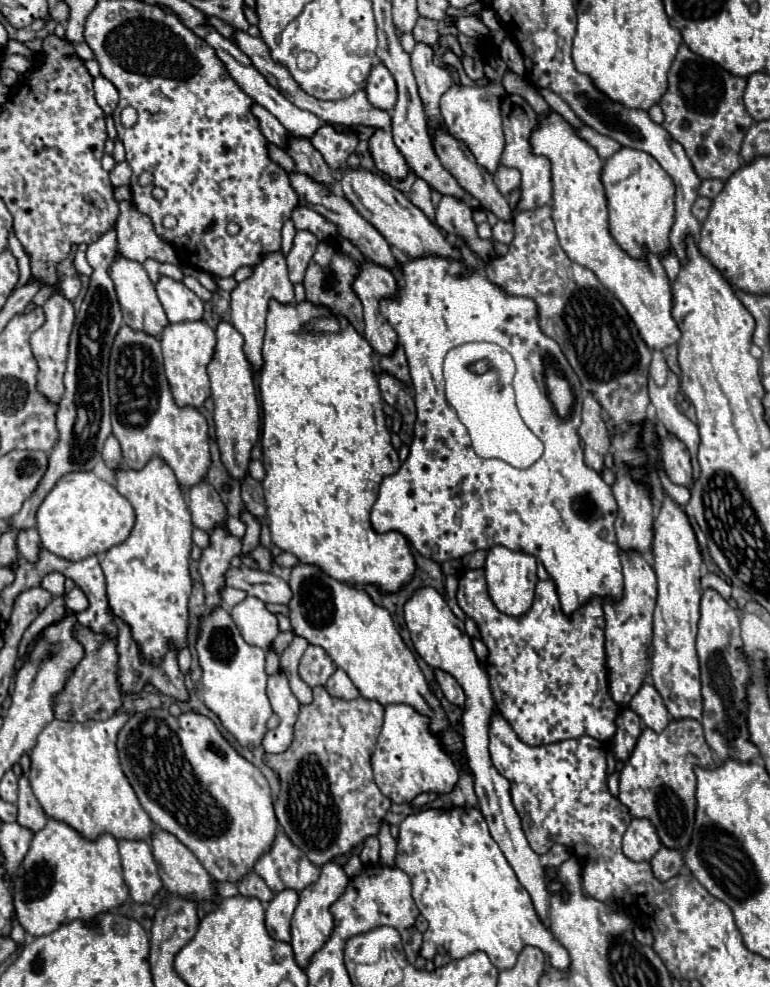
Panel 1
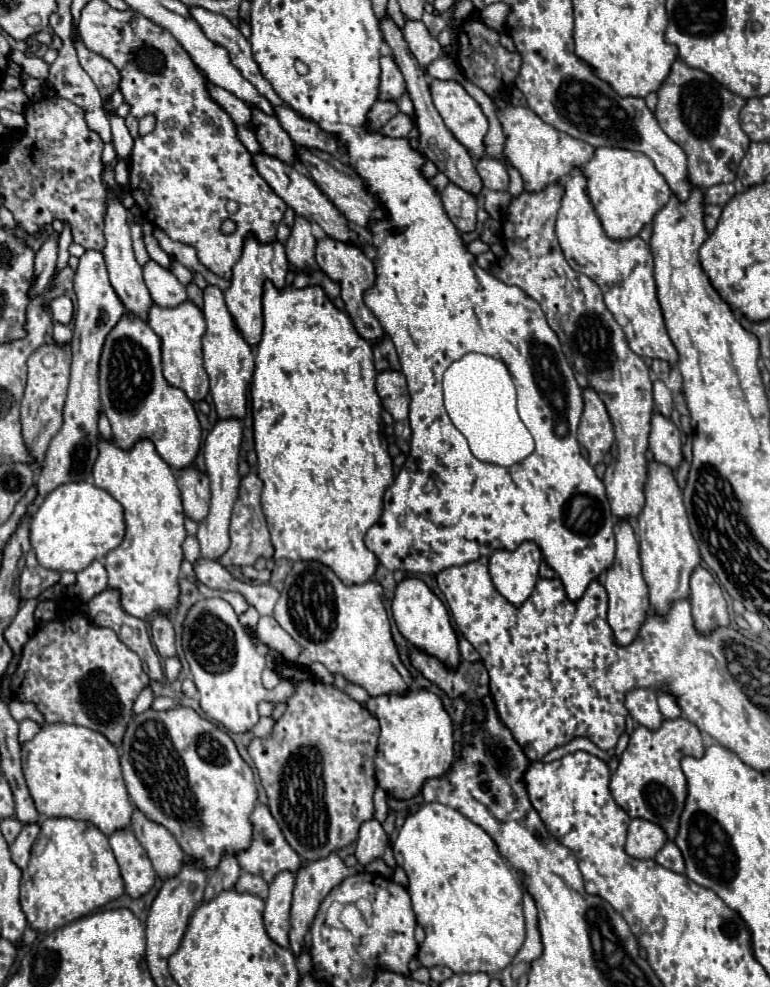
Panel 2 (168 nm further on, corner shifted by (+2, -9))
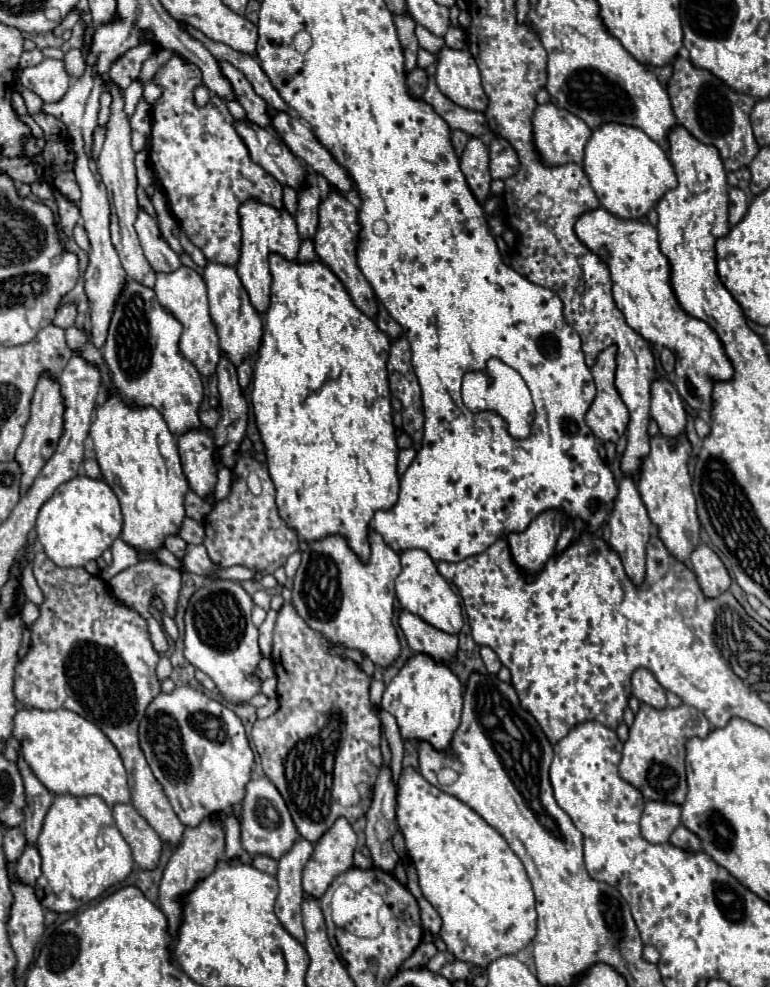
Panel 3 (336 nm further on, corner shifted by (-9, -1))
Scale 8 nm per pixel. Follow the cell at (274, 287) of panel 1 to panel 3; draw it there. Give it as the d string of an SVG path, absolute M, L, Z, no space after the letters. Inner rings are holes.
M248 199L240 205L240 229L242 229L242 249L238 259L238 275L250 295L250 301L258 313L266 313L270 305L270 269L268 269L268 255L280 253L286 259L296 259L300 249L300 237L296 231L296 221L286 209L276 209L272 205L260 203L256 199Z

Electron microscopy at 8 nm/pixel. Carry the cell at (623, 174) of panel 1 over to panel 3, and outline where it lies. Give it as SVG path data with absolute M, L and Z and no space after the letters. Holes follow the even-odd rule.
M600 125L584 149L584 173L600 205L620 219L644 219L660 197L678 185L674 167L660 145L656 145L642 129L630 125Z

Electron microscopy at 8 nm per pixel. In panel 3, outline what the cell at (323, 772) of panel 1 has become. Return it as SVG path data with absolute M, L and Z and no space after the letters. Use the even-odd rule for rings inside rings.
M284 603L278 611L272 649L280 707L274 715L258 719L252 727L252 741L264 773L284 797L298 833L310 843L316 843L340 815L354 823L368 811L372 803L372 787L382 765L380 719L368 699L370 677L352 659L332 653L330 649L332 643L322 633L310 629L292 603Z

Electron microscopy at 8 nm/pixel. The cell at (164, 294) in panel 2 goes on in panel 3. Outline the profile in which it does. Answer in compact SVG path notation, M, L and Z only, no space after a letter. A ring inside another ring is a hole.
M142 207L138 209L138 217L136 217L136 223L134 223L134 229L138 233L138 239L140 239L140 245L144 249L144 255L150 261L154 271L170 273L170 271L180 267L180 259L170 249L170 245L164 241L156 219L152 215L148 215Z

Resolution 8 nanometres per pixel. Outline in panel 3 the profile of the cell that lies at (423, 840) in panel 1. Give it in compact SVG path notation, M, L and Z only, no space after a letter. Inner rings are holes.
M414 767L402 769L396 799L396 823L404 835L406 853L418 871L418 881L424 897L442 917L440 937L448 951L454 953L454 957L460 961L486 967L496 957L514 955L524 949L536 935L534 893L522 861L508 847L506 839L466 803L430 785Z

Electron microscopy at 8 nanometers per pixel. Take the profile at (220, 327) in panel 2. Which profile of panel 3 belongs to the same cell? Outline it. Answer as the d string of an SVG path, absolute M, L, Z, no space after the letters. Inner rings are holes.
M208 261L202 273L206 285L208 285L208 301L210 301L210 315L214 319L214 325L218 329L220 337L220 349L228 353L228 359L234 365L240 365L244 357L256 355L256 349L260 347L260 333L262 333L262 317L260 313L252 307L248 291L244 289L236 267L222 265Z

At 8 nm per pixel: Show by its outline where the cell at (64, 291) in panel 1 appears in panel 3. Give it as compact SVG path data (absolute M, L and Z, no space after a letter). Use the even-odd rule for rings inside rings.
M60 305L56 317L54 317L54 325L56 327L62 327L62 329L68 329L74 325L74 319L76 319L76 307L74 305Z

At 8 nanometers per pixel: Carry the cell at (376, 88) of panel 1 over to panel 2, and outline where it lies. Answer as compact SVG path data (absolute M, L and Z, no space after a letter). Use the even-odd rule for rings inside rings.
M381 57L381 83L379 83L379 101L399 101L405 93L405 81L395 65L393 57Z

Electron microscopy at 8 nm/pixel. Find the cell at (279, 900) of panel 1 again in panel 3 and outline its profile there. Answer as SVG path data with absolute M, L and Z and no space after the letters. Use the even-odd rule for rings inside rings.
M298 839L290 847L288 853L284 853L278 859L278 873L276 879L280 883L280 893L276 899L276 917L284 925L284 929L296 937L300 943L304 943L304 927L302 927L302 869L312 855L312 843Z

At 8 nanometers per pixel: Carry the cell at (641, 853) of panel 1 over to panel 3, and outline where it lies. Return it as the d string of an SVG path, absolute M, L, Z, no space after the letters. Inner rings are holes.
M648 801L642 813L642 835L650 843L668 843L672 831L680 825L680 805L666 801Z

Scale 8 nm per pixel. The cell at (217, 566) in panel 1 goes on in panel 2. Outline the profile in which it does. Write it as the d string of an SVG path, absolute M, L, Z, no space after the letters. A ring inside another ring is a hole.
M227 419L227 421L217 421L209 437L205 439L203 455L205 455L205 465L207 465L207 475L211 479L211 511L207 519L199 523L197 539L201 543L201 557L209 557L211 561L217 561L225 549L229 549L229 519L231 519L231 509L233 501L237 501L237 489L239 489L239 473L237 473L237 459L239 459L239 445L241 445L241 431L243 423L239 419Z

